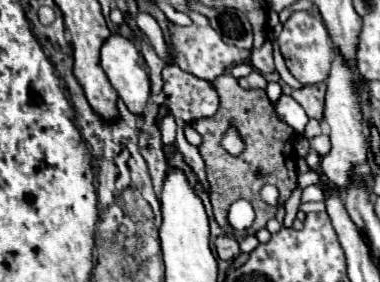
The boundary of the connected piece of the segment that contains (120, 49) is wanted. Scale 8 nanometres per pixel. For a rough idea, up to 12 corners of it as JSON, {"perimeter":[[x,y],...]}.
{"perimeter":[[112,34],[102,68],[128,110],[142,118],[150,78],[132,38]]}

